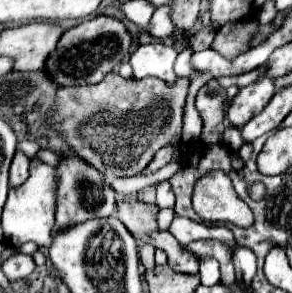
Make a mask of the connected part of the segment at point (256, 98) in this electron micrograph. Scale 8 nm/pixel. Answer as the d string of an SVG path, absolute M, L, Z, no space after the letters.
M270 77L250 83L248 87L240 89L238 95L234 97L234 101L226 113L226 119L230 121L230 125L242 127L250 117L254 117L256 113L260 113L266 107L266 103L272 99L274 93L276 93L276 87Z

